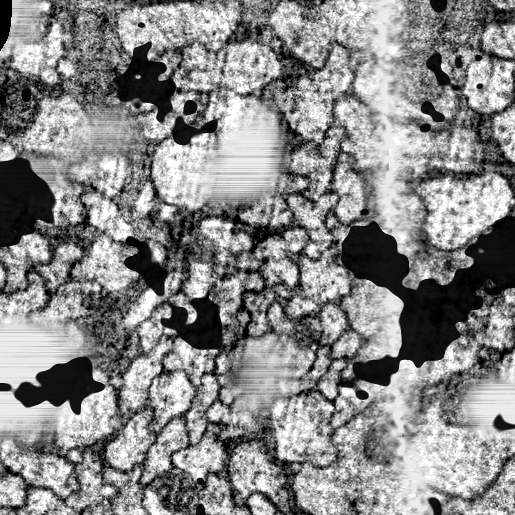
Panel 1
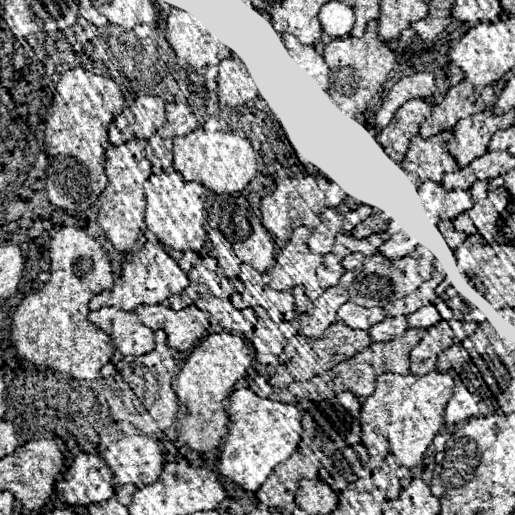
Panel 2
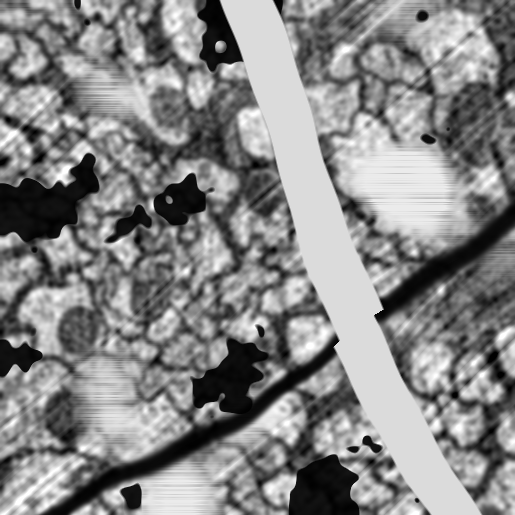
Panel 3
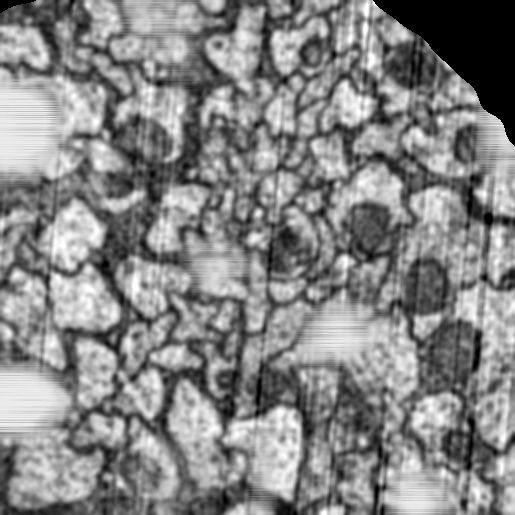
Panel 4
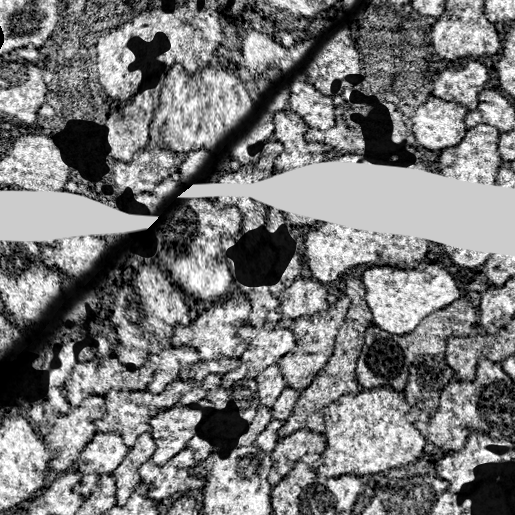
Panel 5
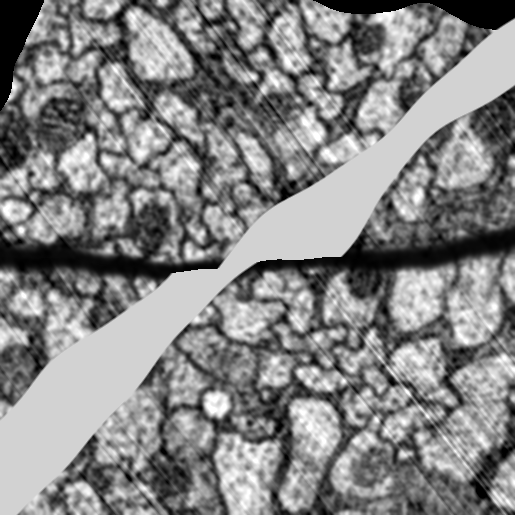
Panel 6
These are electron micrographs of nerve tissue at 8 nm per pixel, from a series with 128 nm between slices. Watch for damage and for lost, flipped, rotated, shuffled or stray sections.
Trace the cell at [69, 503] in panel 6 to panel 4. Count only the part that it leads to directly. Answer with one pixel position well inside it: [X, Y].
[444, 435]

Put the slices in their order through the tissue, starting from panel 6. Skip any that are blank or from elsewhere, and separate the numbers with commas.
6, 1, 5, 2, 3, 4

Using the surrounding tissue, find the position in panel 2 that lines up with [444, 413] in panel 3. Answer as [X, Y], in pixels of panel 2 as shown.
[129, 504]

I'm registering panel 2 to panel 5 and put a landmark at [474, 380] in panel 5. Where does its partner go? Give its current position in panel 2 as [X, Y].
[339, 511]

